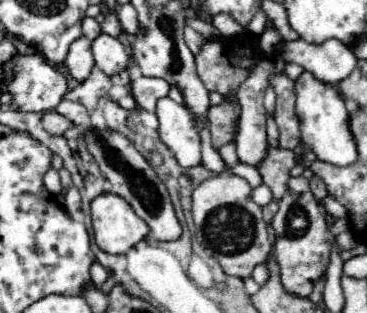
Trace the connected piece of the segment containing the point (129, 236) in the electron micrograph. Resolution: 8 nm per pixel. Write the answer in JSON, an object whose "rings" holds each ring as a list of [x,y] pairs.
{"rings":[[[103,193],[91,203],[95,243],[105,253],[127,253],[149,235],[147,223],[115,193]]]}

